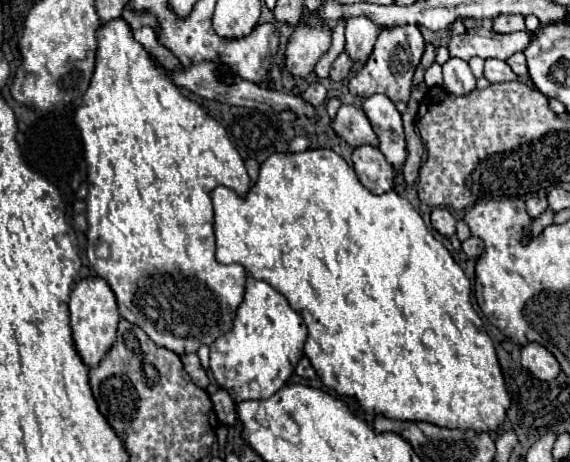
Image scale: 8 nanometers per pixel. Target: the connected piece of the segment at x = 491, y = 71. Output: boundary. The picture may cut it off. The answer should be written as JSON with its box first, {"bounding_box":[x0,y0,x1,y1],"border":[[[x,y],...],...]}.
{"bounding_box":[484,59,516,83],"border":[[[486,59],[484,61],[484,77],[490,83],[502,83],[502,81],[514,81],[516,79],[516,75],[508,67],[508,63],[500,61],[500,59]]]}

